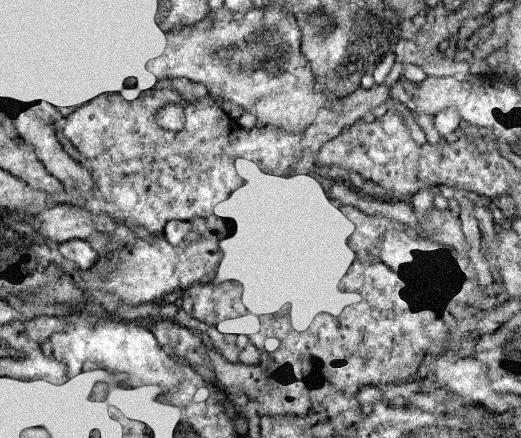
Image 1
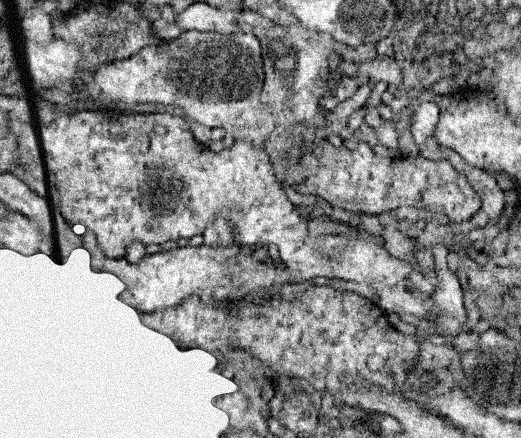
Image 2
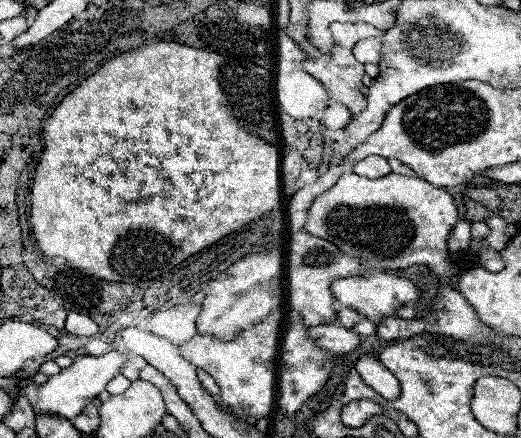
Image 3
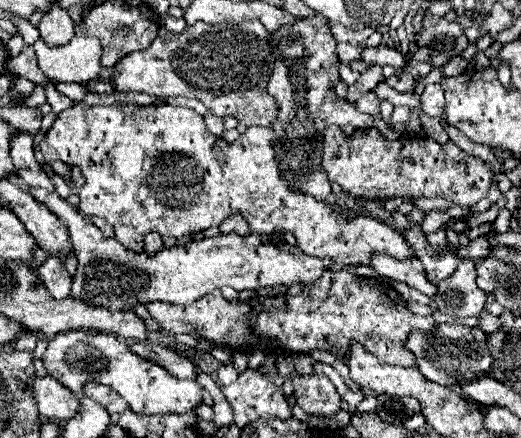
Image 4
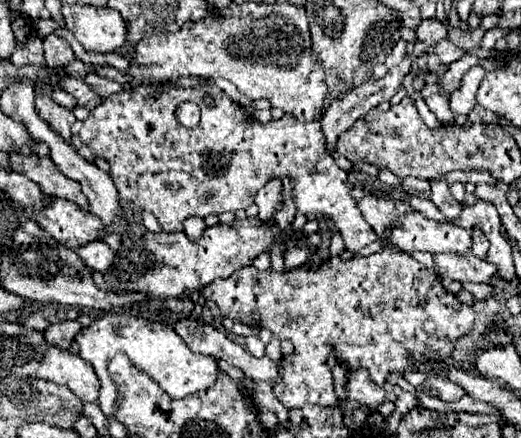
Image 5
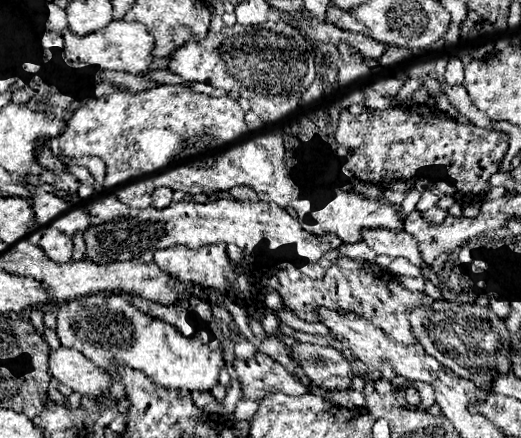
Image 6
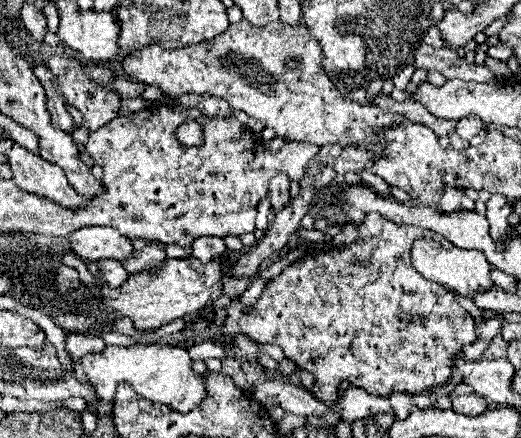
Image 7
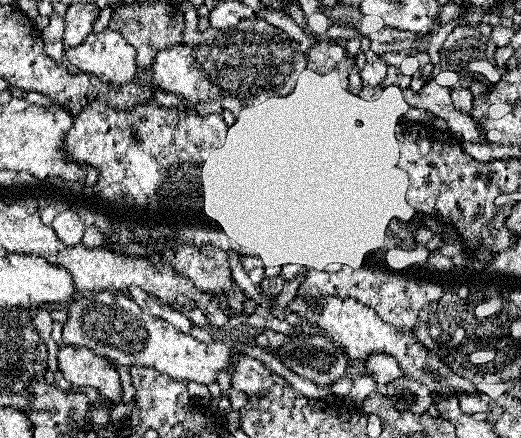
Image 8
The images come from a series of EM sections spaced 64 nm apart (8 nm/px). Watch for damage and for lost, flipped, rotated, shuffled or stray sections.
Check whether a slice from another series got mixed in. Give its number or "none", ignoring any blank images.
3

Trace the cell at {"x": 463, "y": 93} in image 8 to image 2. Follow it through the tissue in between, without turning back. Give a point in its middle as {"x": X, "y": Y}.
{"x": 424, "y": 119}

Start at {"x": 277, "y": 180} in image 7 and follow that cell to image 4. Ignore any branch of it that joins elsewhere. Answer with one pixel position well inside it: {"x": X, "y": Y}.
{"x": 236, "y": 223}

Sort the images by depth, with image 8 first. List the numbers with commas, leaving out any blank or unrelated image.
8, 6, 4, 2, 5, 1, 7

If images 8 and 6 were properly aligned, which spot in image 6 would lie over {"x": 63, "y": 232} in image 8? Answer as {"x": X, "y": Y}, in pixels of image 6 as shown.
{"x": 48, "y": 249}

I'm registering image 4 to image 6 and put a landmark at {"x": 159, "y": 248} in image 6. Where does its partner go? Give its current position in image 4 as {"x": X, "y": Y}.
{"x": 149, "y": 297}

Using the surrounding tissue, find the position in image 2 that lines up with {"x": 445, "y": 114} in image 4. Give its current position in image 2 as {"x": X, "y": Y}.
{"x": 439, "y": 132}

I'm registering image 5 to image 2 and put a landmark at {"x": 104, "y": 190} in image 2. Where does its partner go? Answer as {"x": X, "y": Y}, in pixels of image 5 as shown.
{"x": 157, "y": 164}

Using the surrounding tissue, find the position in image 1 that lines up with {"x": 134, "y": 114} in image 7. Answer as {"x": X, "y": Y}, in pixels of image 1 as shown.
{"x": 112, "y": 96}

